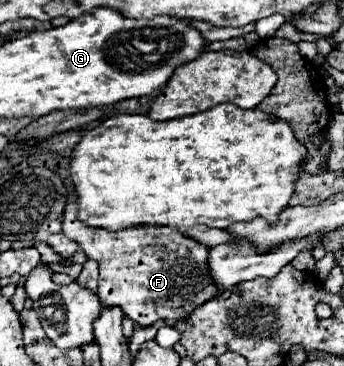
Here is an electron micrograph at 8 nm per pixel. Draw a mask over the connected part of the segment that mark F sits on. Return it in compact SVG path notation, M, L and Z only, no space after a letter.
M69 190L69 202L63 212L63 234L75 240L81 250L99 264L99 300L103 306L119 306L139 326L155 320L167 320L169 326L185 320L205 300L217 296L207 280L205 256L207 248L195 240L187 240L171 226L131 226L117 232L91 228L77 218L77 192Z

